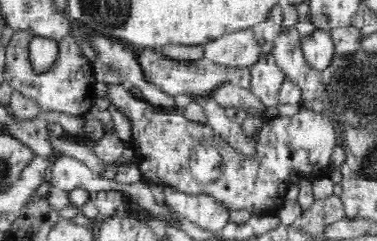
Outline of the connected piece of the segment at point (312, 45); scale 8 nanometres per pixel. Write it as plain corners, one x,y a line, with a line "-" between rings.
316,28
310,35
301,37
301,53
310,68
323,73
331,65
335,53
329,32

